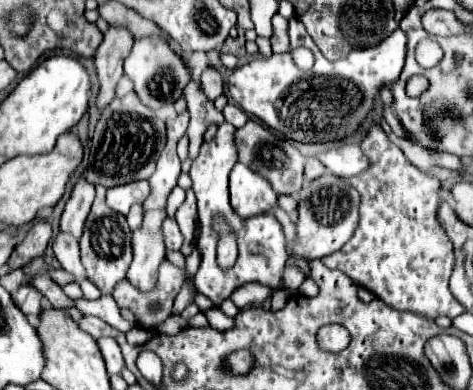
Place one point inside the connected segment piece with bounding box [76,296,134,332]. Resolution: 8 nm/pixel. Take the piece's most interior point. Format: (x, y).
(105, 307)

